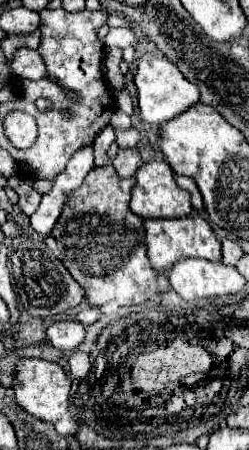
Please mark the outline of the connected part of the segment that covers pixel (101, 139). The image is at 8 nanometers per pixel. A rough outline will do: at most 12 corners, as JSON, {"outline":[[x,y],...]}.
{"outline":[[108,125],[93,142],[94,165],[110,163],[108,148],[116,139],[114,129]]}

